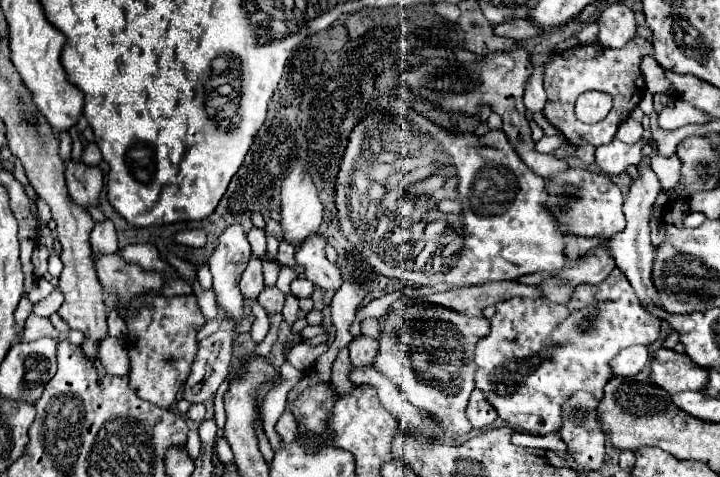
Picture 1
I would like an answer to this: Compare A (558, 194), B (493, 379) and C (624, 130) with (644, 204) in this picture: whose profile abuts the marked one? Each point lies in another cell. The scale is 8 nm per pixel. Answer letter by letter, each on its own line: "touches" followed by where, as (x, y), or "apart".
A: touches (624, 219)
B: touches (628, 282)
C: apart

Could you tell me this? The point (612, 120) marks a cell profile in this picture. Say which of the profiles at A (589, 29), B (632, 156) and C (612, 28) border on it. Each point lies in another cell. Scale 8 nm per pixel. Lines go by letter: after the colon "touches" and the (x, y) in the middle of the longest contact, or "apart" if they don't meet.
A: touches (587, 43)
B: touches (605, 143)
C: touches (615, 47)

